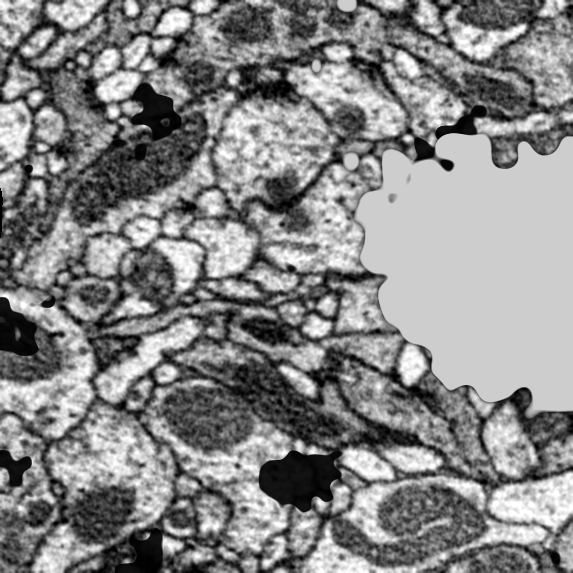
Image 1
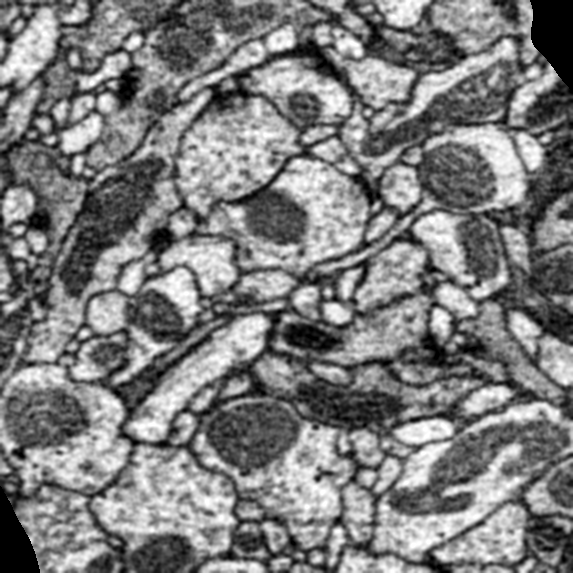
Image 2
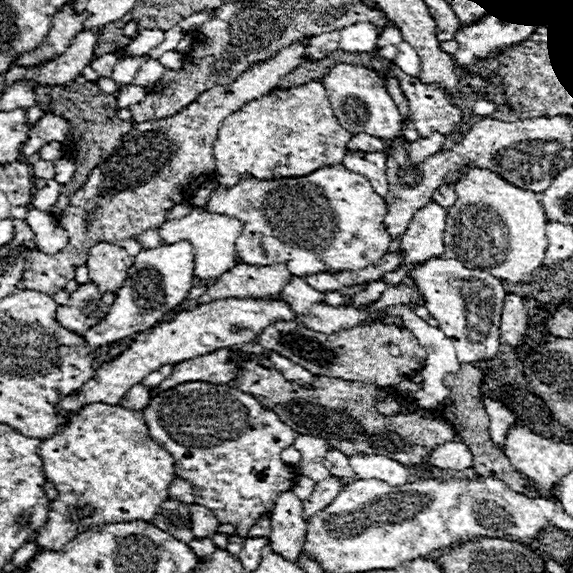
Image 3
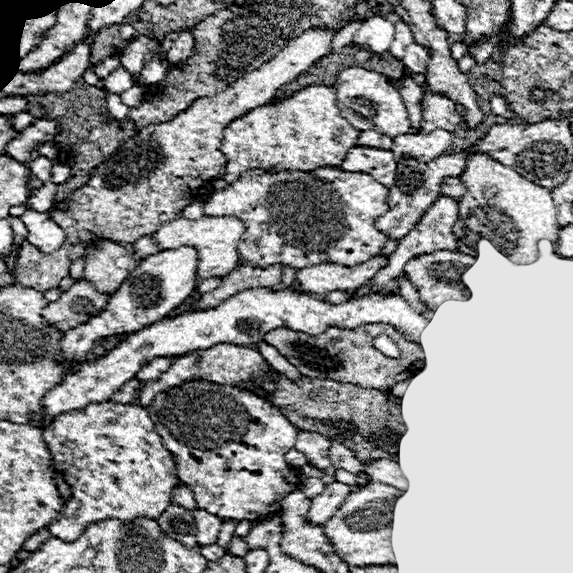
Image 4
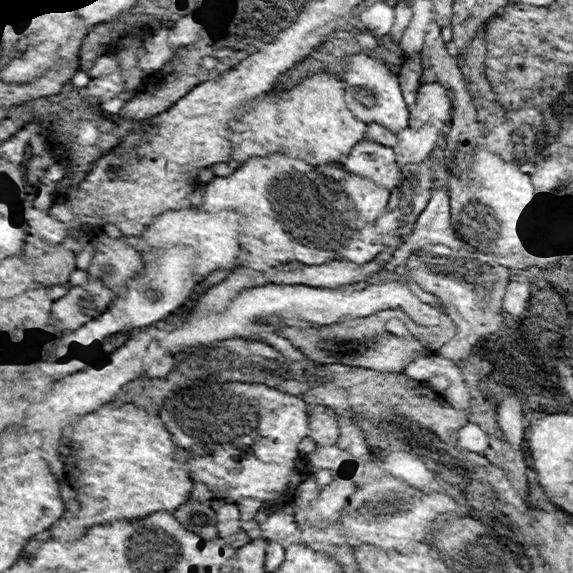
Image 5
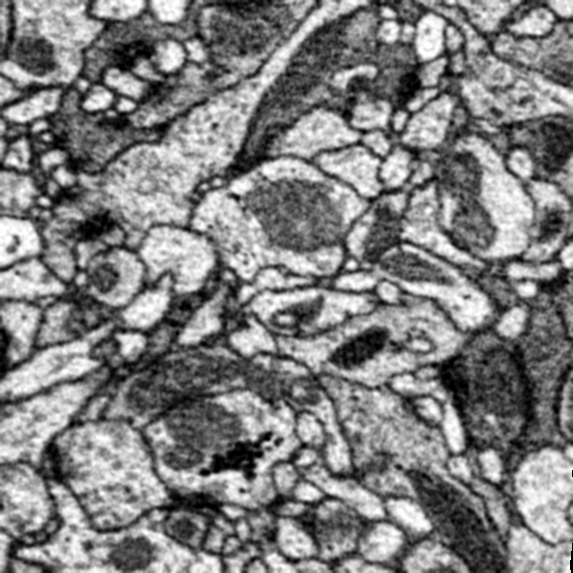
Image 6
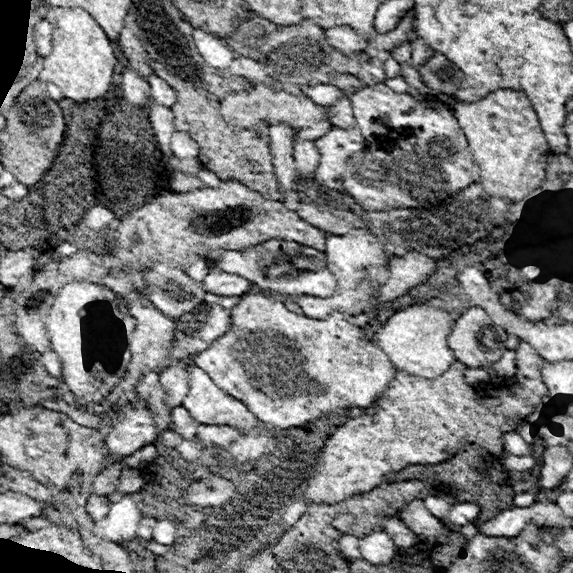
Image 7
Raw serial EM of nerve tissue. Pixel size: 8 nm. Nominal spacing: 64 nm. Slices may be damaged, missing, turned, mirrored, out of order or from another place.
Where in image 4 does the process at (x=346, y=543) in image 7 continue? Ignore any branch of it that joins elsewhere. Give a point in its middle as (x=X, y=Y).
(x=182, y=50)

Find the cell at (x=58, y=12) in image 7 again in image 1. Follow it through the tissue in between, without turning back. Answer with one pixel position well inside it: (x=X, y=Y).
(x=504, y=437)

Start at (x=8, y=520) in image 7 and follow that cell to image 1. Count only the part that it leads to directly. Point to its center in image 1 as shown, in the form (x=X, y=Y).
(x=555, y=3)

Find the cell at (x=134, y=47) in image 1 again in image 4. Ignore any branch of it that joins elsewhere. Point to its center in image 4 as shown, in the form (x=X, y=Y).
(x=120, y=81)

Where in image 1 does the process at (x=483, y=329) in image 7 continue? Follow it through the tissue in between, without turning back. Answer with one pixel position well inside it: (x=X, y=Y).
(x=102, y=257)

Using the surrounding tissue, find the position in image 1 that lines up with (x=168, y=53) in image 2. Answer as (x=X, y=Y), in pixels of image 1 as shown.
(x=228, y=29)

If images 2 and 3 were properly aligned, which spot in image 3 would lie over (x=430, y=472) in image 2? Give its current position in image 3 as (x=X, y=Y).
(x=362, y=503)

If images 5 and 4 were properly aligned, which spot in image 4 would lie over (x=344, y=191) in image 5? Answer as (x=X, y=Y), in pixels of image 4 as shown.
(x=337, y=190)

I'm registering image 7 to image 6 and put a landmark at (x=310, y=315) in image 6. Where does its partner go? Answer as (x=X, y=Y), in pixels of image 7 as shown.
(x=280, y=261)

